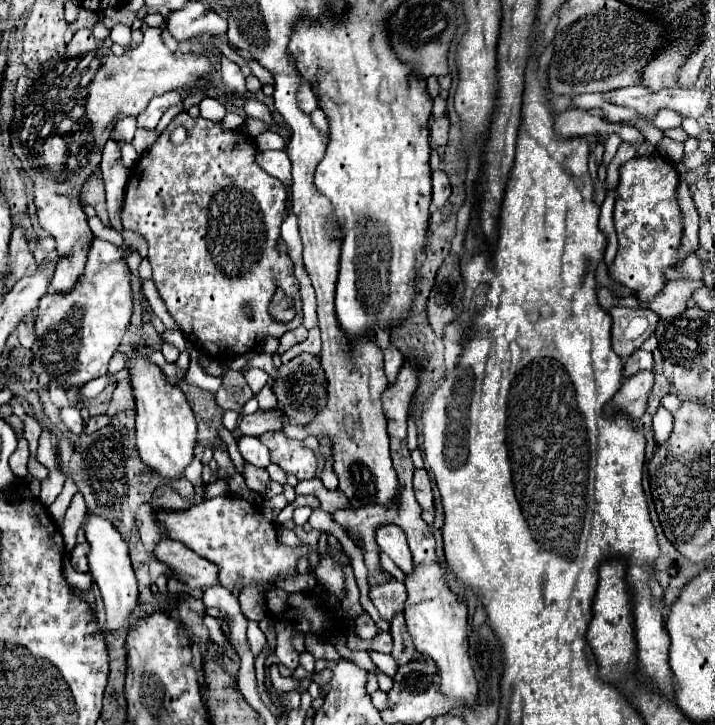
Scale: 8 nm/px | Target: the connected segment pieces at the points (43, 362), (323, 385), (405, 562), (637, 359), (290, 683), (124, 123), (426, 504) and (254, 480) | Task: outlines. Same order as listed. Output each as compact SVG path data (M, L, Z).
M94 239L90 253L88 253L88 263L86 263L86 273L82 279L76 283L76 287L66 293L66 295L56 295L56 293L46 293L40 299L38 315L36 315L36 341L32 345L32 361L30 367L38 375L38 383L42 387L48 387L50 383L60 383L62 387L82 387L86 381L100 377L108 371L108 361L120 347L120 341L128 329L132 315L132 289L130 289L130 271L126 267L122 249L102 241Z
M300 353L292 361L282 363L276 373L278 377L272 379L272 393L278 399L278 409L284 413L288 423L306 427L316 419L316 415L322 411L322 407L326 407L328 401L328 379L324 375L320 359L310 353Z
M384 525L376 531L376 543L380 547L380 551L384 551L394 563L396 567L400 567L406 575L412 573L412 553L408 549L406 543L406 535L404 531L400 531L400 527L396 525Z
M638 349L628 359L624 359L624 377L630 377L630 375L642 371L642 369L652 369L652 365L654 365L652 353Z
M276 664L270 667L269 677L276 691L294 691L294 689L296 689L296 679L281 676Z
M124 117L114 125L112 133L116 133L118 139L122 139L122 143L130 143L134 137L134 129L136 129L136 117Z
M426 469L414 471L414 491L416 491L416 501L422 509L432 509L432 485Z
M244 463L244 473L242 473L242 477L244 477L246 485L248 485L252 491L264 491L266 483L270 481L266 469L252 467L250 463Z

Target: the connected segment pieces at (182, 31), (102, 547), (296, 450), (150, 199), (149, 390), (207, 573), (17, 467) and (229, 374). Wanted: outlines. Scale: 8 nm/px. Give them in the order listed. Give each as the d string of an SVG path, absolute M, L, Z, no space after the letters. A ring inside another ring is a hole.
M188 1L180 11L170 13L166 23L172 37L178 41L192 39L202 33L210 33L214 37L226 33L226 21L202 1Z
M90 515L88 523L84 525L84 531L86 531L86 541L92 547L90 555L88 555L90 573L102 593L102 601L104 601L104 609L106 609L104 629L108 633L116 633L118 629L122 629L122 625L126 625L130 621L134 607L138 605L138 585L136 585L136 577L134 577L134 571L130 565L128 547L126 547L126 541L122 539L122 535L104 517Z
M268 431L258 437L272 453L272 463L280 465L286 473L302 479L312 479L316 475L316 457L302 441L288 439L282 431Z
M188 113L176 115L152 149L130 169L122 207L124 229L138 231L148 241L152 281L170 317L198 349L220 361L232 361L248 351L256 351L266 337L280 339L286 331L302 323L302 303L292 259L276 251L280 225L288 215L288 189L280 179L268 175L254 163L256 147L250 141L248 135L238 131L222 131L220 123L202 117L192 119ZM176 125L184 125L188 131L188 139L182 145L172 145L168 139L170 129ZM276 287L280 287L294 305L296 317L288 323L278 323L268 313Z
M146 357L136 359L134 363L126 361L126 367L132 375L132 389L136 397L136 449L144 465L150 471L172 483L174 479L184 477L184 469L194 459L196 447L196 421L194 413L184 397L184 393L168 383L158 365L150 363Z
M162 533L156 543L154 557L166 563L168 569L174 571L174 577L188 589L206 589L218 583L218 567L214 563L196 555L184 543L170 539L166 533Z
M19 435L17 441L17 448L9 458L9 466L14 475L20 478L25 478L29 473L27 466L30 455L28 442L23 435Z
M226 369L224 372L224 383L222 387L216 391L216 403L218 407L222 407L224 411L226 409L234 409L234 411L240 411L242 405L252 397L252 391L244 379L244 375L238 375L234 373L232 369Z

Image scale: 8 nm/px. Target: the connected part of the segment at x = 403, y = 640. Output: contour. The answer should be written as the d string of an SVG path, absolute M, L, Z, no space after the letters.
M396 615L396 619L392 619L390 623L390 635L394 639L394 647L392 647L392 657L396 659L398 665L404 665L408 661L412 661L416 657L416 647L412 643L412 637L406 631L406 623L404 623L404 615Z

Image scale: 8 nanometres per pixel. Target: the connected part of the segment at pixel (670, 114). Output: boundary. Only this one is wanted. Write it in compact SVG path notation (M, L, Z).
M660 109L652 119L644 119L644 121L658 127L658 129L662 129L662 131L666 131L670 127L680 127L682 115L678 115L676 111L670 111L670 109Z

